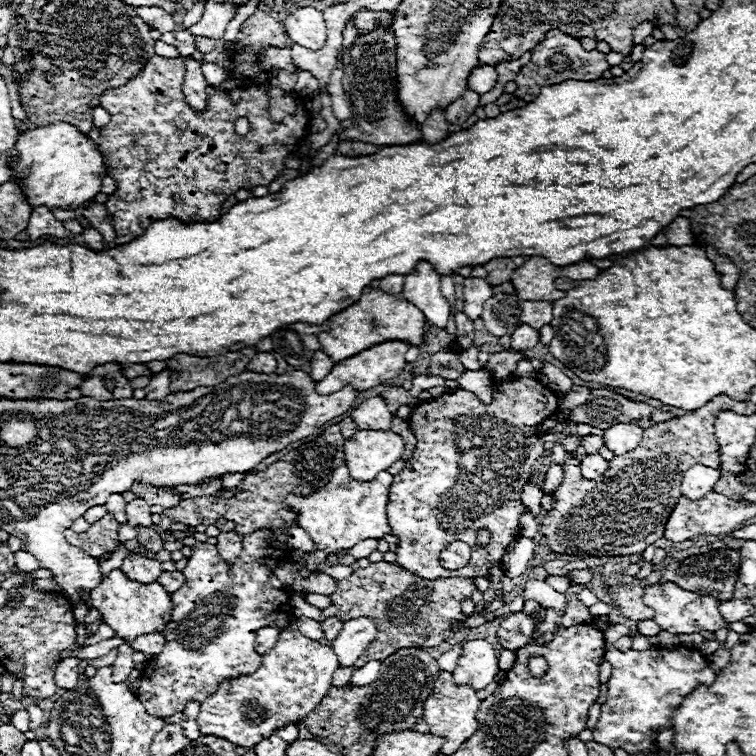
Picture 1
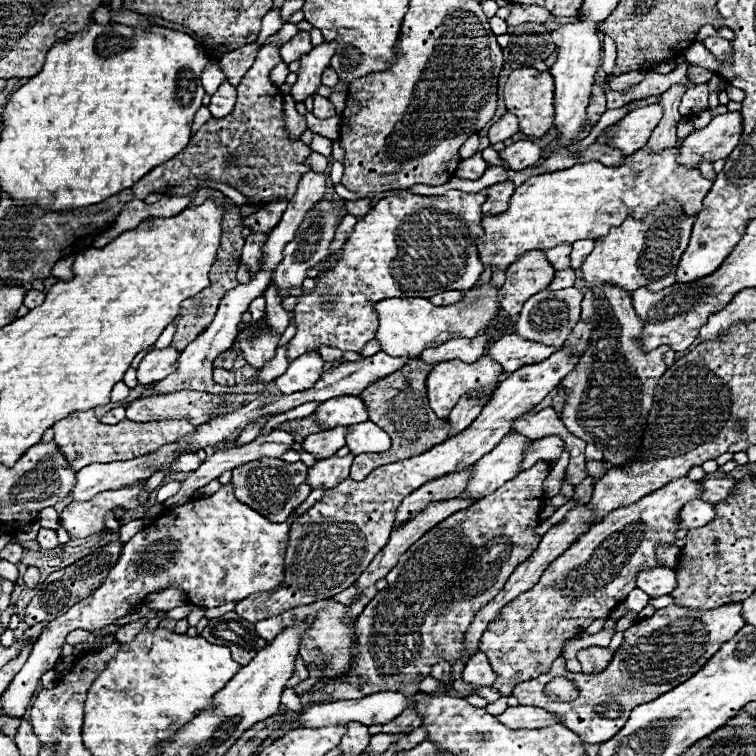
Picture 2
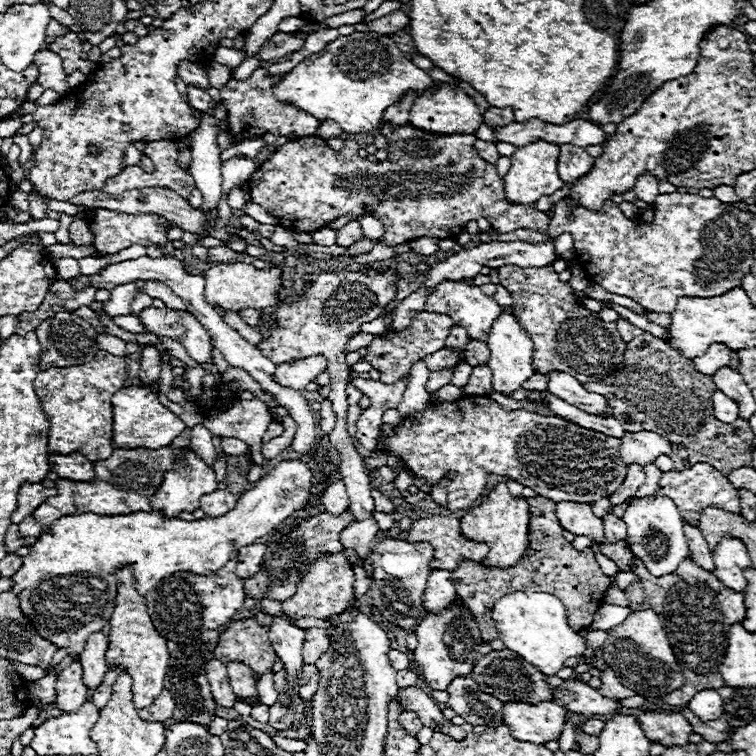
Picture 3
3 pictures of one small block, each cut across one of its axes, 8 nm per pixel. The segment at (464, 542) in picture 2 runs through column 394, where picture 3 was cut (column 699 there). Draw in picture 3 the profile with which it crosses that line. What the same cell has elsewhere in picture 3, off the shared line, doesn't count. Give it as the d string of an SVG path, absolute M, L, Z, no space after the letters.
M634 556L634 574L638 576L638 580L624 590L626 598L630 600L630 610L636 612L650 608L666 620L666 634L670 646L674 648L674 656L678 656L678 666L684 674L682 688L662 696L662 702L682 708L702 688L722 688L724 682L718 674L718 666L724 662L724 648L728 644L730 626L742 622L746 616L744 592L726 588L712 572L698 568L692 556L682 560L682 564L678 564L678 568L670 576L652 576L646 564L642 564L642 560L636 560Z

